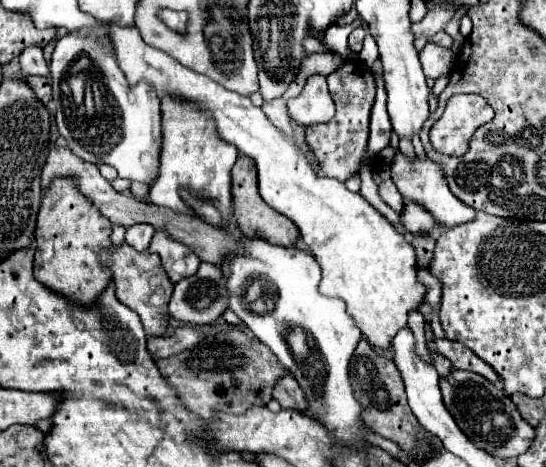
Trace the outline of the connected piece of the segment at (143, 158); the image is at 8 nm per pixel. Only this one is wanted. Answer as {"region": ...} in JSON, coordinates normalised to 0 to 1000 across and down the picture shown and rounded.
{"region":[[[126,69],[108,81],[90,150],[97,167],[97,214],[104,223],[101,257],[123,313],[156,347],[203,351],[222,381],[280,394],[288,381],[288,325],[295,313],[295,236],[288,206],[280,206],[280,188],[273,188],[273,180],[236,188],[229,158],[214,146],[207,103],[185,69]]]}

